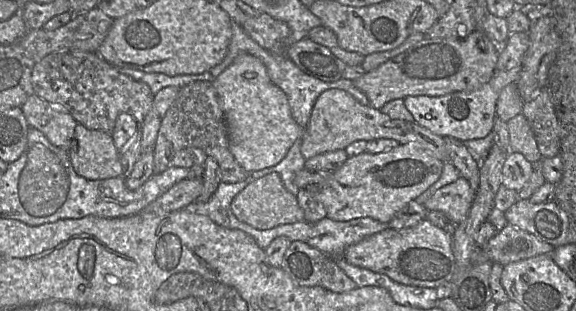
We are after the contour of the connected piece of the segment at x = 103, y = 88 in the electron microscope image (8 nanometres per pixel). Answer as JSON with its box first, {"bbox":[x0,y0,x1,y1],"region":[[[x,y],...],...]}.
{"bbox":[31,49,155,134],"region":[[[72,49],[50,53],[40,60],[32,70],[31,82],[36,95],[64,108],[78,124],[110,134],[121,113],[131,114],[142,126],[155,95],[147,84],[120,73],[97,53]]]}

